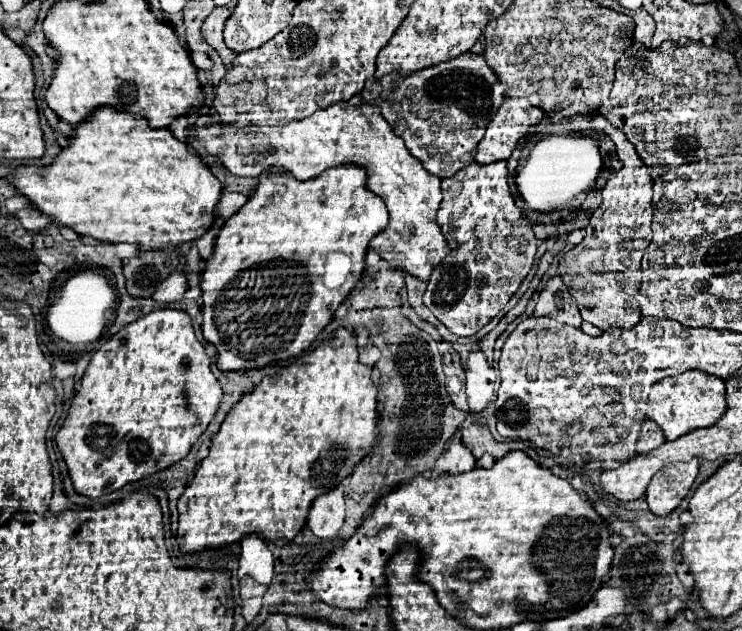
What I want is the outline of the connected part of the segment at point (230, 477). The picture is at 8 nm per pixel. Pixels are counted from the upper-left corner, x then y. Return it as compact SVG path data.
M337 330L333 334L331 340L325 340L319 348L307 352L303 358L299 358L295 364L289 364L287 368L283 368L277 376L267 376L263 378L263 382L247 396L243 396L235 406L233 410L227 414L225 422L221 424L219 432L213 436L213 442L211 442L211 448L209 448L209 456L199 464L199 468L195 470L195 476L191 480L191 484L187 486L187 490L183 492L183 496L179 498L179 504L177 504L177 510L179 510L179 532L177 532L177 542L179 542L179 550L183 554L191 554L191 552L203 552L205 548L221 548L225 544L233 544L233 542L241 542L243 538L255 534L267 542L273 542L273 540L293 540L303 528L305 528L305 522L307 522L307 512L311 508L311 502L335 488L343 478L347 478L349 474L353 474L355 466L361 462L361 458L375 446L375 442L379 440L379 420L377 420L377 388L371 380L371 372L373 368L365 366L359 362L357 358L357 342L355 342L355 334L351 330Z

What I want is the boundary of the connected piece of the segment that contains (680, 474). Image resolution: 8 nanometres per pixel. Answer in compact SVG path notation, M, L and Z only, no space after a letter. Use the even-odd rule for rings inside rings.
M697 458L691 462L673 462L651 480L645 498L655 516L667 516L681 504L699 474L699 464L701 460Z

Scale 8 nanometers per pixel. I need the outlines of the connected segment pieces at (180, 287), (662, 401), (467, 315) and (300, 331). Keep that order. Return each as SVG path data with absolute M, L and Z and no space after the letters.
M173 272L167 280L163 280L159 284L159 288L153 294L153 300L161 302L161 304L169 304L169 302L177 302L183 298L187 290L187 278L183 272Z
M699 370L683 372L681 376L663 378L651 388L647 418L653 420L665 434L667 440L677 440L679 436L695 430L713 426L725 414L725 384L721 378L713 378Z
M471 162L449 180L441 180L441 188L443 202L437 212L437 224L451 254L433 270L423 294L423 304L449 332L473 336L493 320L519 290L533 266L537 238L533 226L523 224L523 212L511 196L507 162L487 166Z
M353 164L329 168L329 170L325 170L325 174L317 176L317 178L311 178L311 180L305 180L305 182L295 180L287 172L285 174L265 172L265 174L259 176L259 186L251 194L249 202L239 212L235 212L229 220L225 220L223 228L217 234L215 250L205 262L205 272L203 272L201 284L199 284L201 292L203 292L203 296L201 296L201 312L203 312L201 330L203 330L205 340L211 342L217 348L219 370L223 370L223 372L253 370L253 368L265 368L265 366L269 366L273 362L279 362L279 360L289 360L289 358L301 354L303 350L307 350L313 344L313 340L321 334L321 330L331 322L337 306L347 298L347 294L351 292L355 282L361 278L361 272L365 268L365 252L367 252L367 246L369 246L371 238L379 230L383 230L389 222L389 214L387 214L385 204L381 202L381 198L377 198L377 194L373 194L365 188L365 180L367 180L365 168L357 168Z

